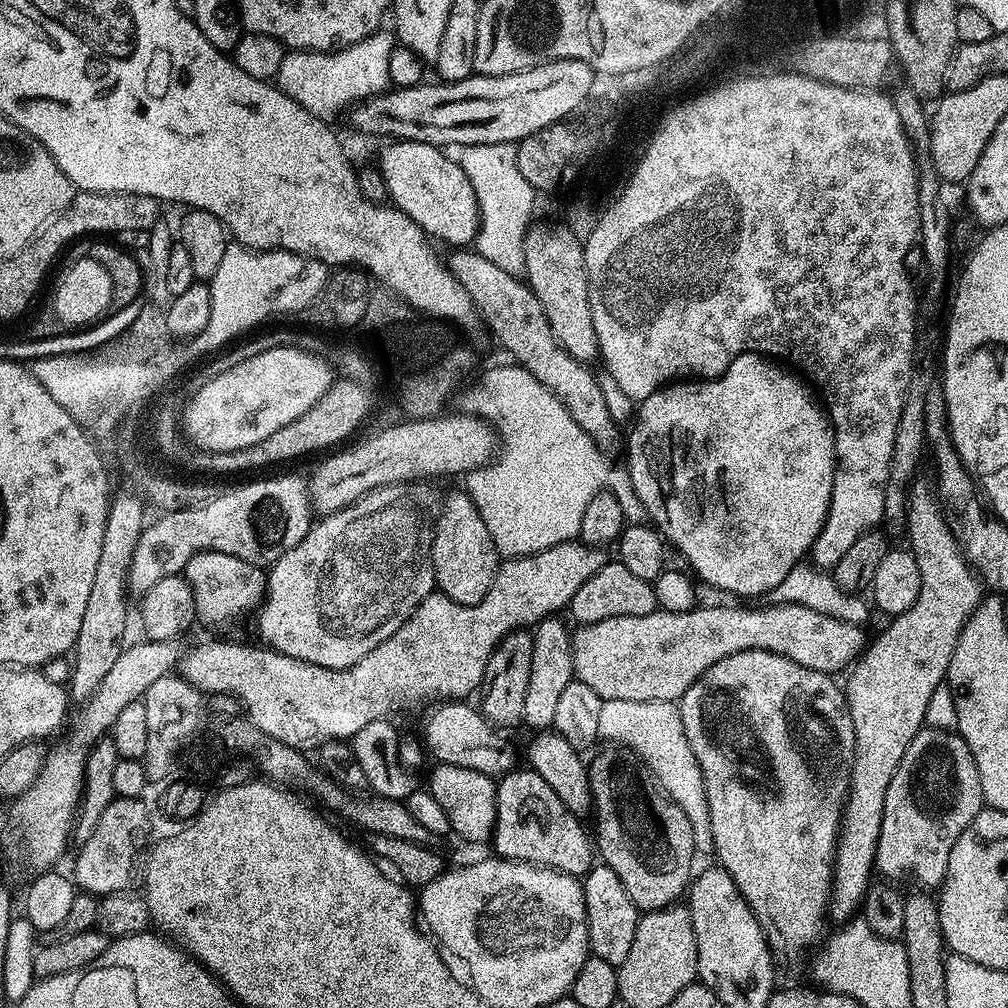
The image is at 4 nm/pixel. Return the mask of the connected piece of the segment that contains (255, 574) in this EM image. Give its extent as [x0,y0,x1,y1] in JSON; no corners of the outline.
[183,552,266,624]

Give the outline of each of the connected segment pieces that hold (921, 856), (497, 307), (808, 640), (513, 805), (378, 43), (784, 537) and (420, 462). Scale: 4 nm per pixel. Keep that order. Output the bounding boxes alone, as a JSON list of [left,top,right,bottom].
[[875,726,985,890],[446,250,618,442],[571,604,868,702],[491,770,594,878],[274,30,394,118],[626,352,836,597],[307,414,498,513]]

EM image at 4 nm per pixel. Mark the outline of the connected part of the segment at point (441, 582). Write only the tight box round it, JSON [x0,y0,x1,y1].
[431,491,498,604]

